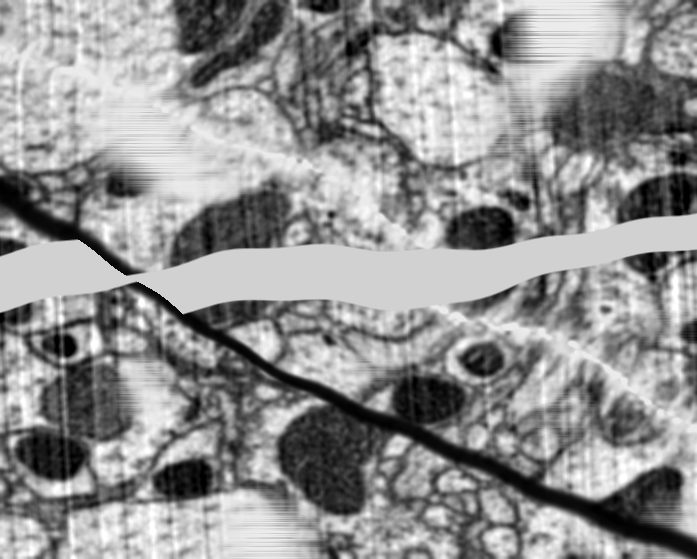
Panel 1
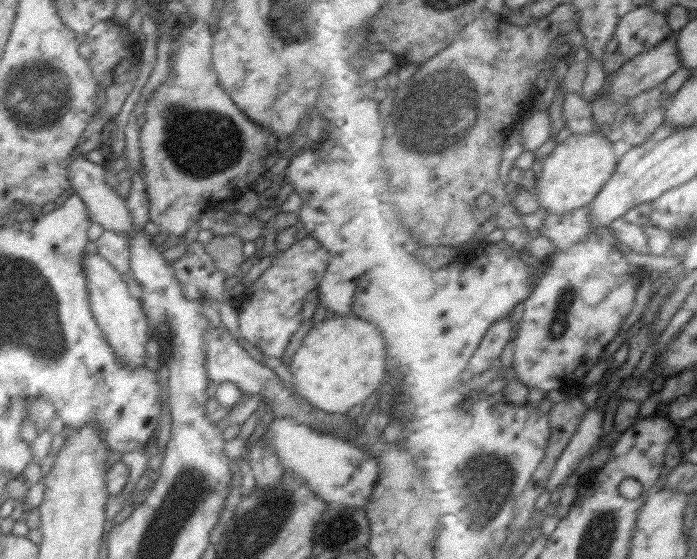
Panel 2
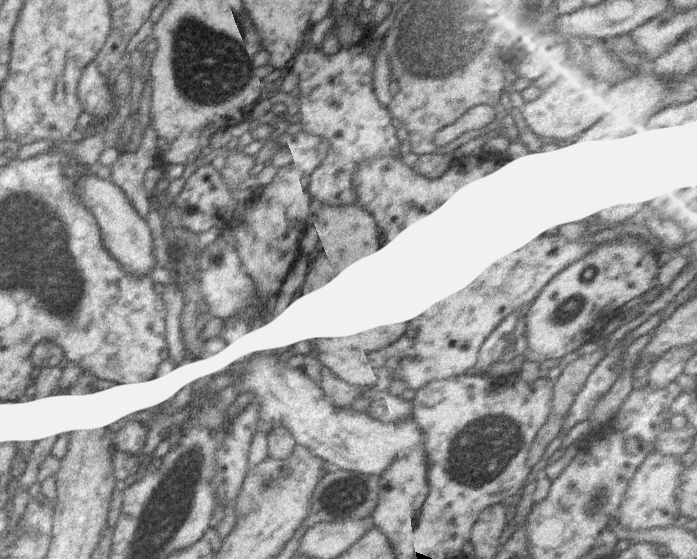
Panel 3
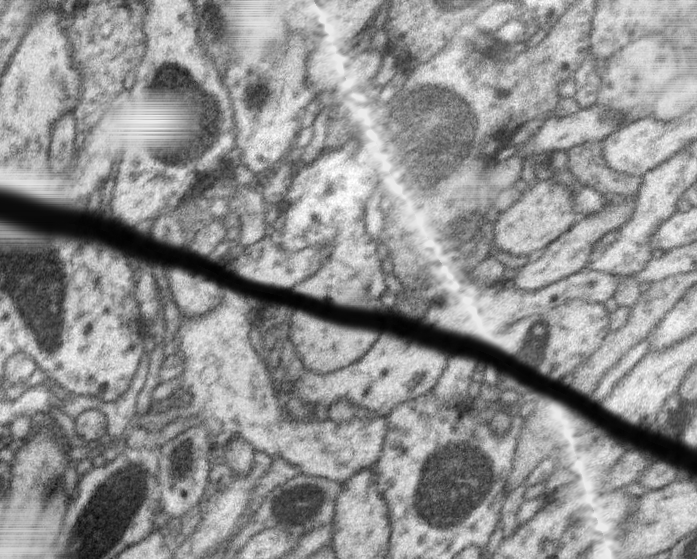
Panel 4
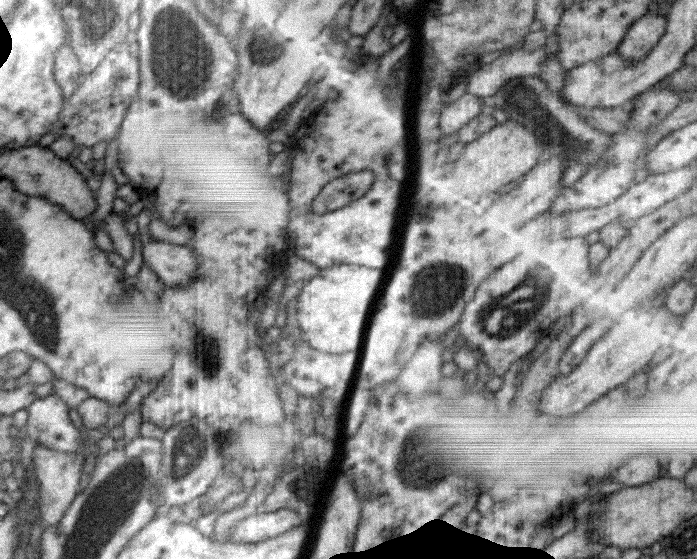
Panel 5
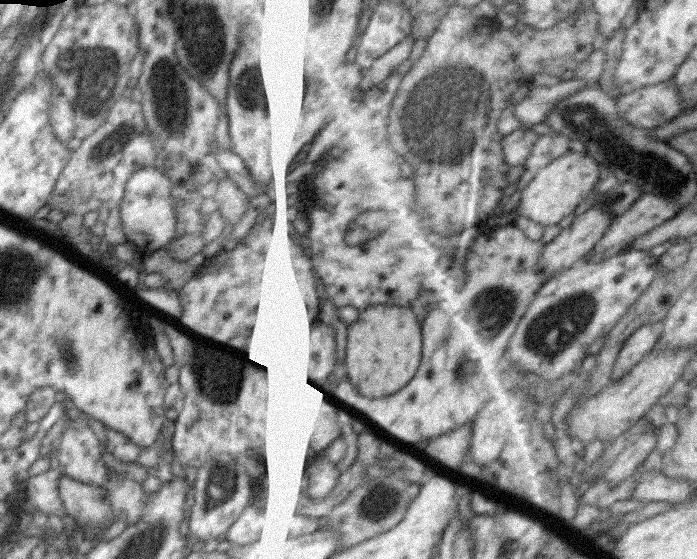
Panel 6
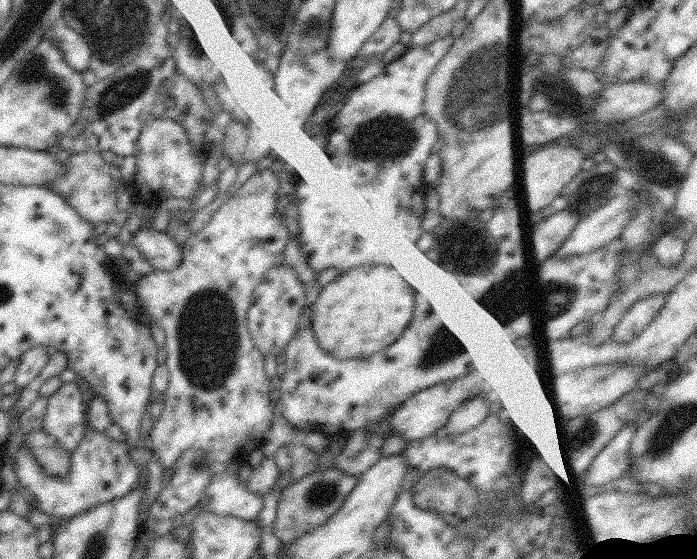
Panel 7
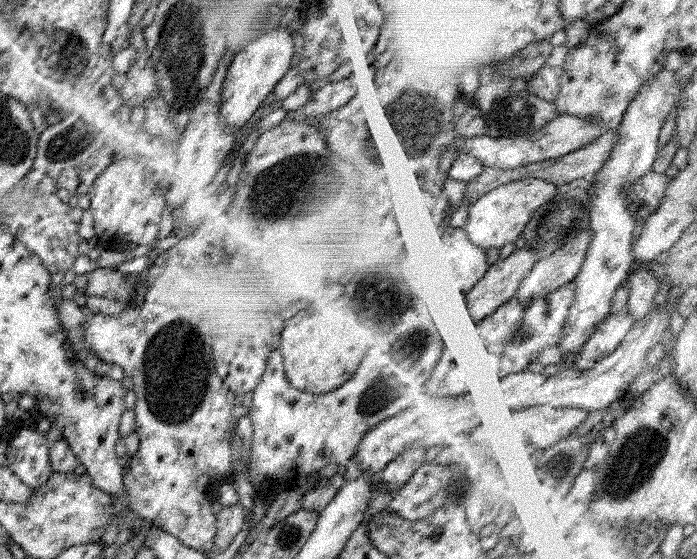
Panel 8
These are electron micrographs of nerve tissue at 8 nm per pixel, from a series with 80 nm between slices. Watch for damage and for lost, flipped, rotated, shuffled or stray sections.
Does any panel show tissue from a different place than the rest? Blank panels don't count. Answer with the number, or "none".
1

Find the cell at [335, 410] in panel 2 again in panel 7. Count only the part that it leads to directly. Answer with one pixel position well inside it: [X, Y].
[360, 314]

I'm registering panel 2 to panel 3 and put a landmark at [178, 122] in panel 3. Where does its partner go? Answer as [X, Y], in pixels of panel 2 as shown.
[164, 195]

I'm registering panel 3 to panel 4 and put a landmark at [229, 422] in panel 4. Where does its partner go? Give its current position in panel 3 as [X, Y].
[267, 422]

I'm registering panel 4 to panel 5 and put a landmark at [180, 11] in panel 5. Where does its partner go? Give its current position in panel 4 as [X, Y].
[179, 63]

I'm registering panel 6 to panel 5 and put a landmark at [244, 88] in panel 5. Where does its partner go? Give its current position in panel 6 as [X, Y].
[240, 133]

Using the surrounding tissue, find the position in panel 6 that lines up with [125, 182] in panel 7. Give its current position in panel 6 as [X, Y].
[114, 240]

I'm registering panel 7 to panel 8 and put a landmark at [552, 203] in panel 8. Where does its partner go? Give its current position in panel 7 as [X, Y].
[577, 178]

